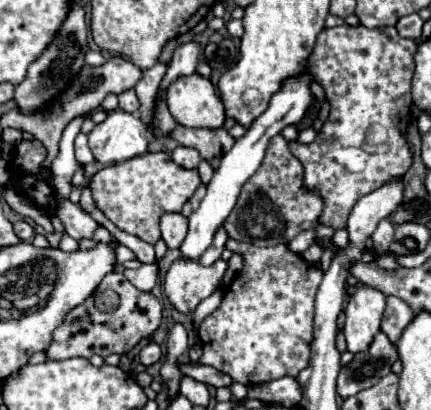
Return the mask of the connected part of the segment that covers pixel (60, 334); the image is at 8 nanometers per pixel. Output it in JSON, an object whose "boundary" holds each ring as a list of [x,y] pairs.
{"boundary":[[[108,273],[96,291],[68,317],[60,327],[54,329],[52,345],[48,345],[46,355],[52,361],[62,361],[70,357],[86,357],[92,355],[112,355],[112,353],[128,353],[142,337],[154,333],[162,319],[162,305],[152,293],[138,291],[122,273]]]}

